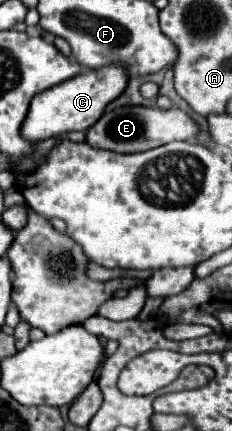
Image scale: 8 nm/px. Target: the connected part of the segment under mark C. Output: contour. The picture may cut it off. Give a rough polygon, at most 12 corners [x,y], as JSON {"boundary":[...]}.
{"boundary":[[120,66],[88,70],[32,98],[28,142],[86,132],[124,92]]}

